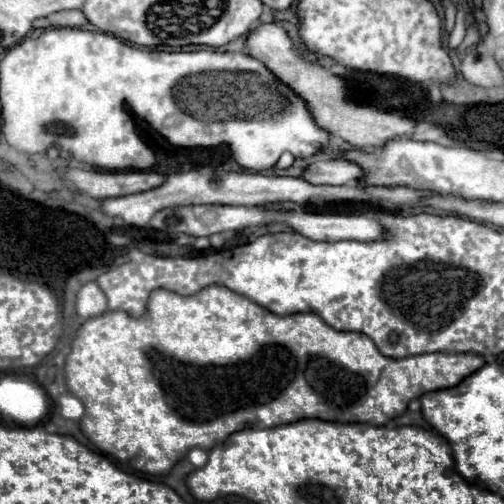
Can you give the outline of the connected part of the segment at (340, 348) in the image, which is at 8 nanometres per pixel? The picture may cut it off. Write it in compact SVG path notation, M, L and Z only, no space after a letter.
M209 285L207 289L201 289L195 295L179 295L171 293L169 289L155 289L147 301L147 313L143 317L131 317L129 313L123 311L107 311L101 313L99 317L91 317L81 327L75 331L75 339L71 345L71 353L65 359L65 379L67 379L67 389L81 399L85 405L85 413L79 421L81 431L87 435L87 439L103 451L103 455L129 463L133 469L149 475L167 475L171 467L193 447L201 449L211 449L219 441L227 439L233 431L239 431L243 427L275 427L275 425L285 425L293 423L297 419L305 417L319 417L325 421L339 421L339 423L371 423L371 425L385 425L389 417L403 413L407 403L415 397L419 397L425 391L437 391L437 389L447 389L455 387L461 379L483 367L483 357L473 355L473 353L423 353L423 355L411 355L403 359L389 359L379 353L379 395L369 395L373 377L377 377L377 347L375 343L363 335L363 333L345 333L345 331L335 331L331 329L321 317L315 313L293 313L293 315L275 315L261 305L249 301L247 297L223 287L223 285Z

